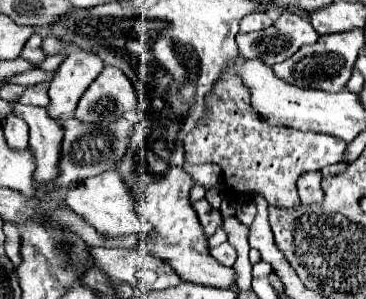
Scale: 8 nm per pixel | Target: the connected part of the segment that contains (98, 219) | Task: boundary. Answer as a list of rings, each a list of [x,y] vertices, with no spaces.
[[[106,171],[104,175],[84,179],[80,183],[72,183],[66,203],[78,213],[88,219],[102,235],[130,235],[130,233],[144,233],[152,231],[154,227],[138,217],[136,213],[136,197],[132,195],[130,187],[124,183],[118,171]]]

